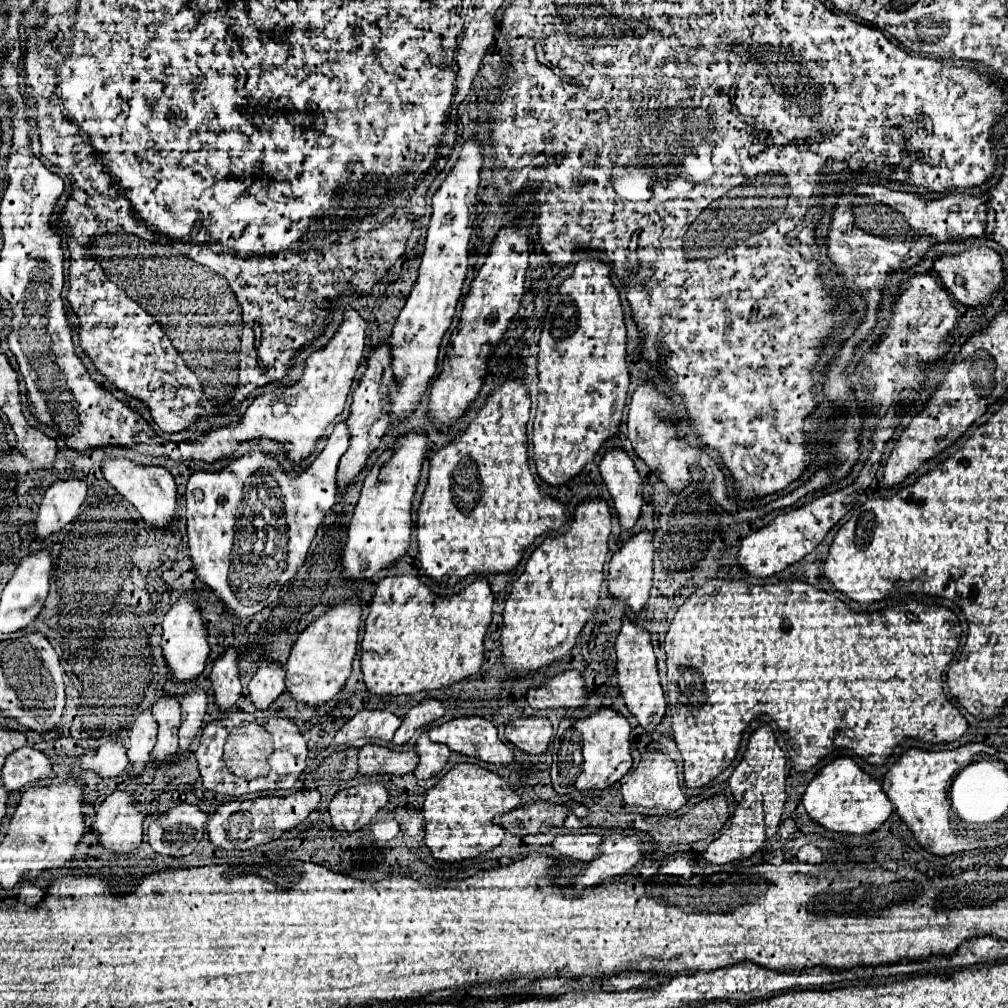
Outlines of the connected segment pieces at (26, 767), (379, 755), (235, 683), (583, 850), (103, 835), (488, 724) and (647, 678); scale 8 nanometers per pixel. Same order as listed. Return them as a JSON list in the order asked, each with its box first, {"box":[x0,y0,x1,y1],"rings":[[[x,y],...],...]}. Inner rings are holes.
[{"box":[1,746,55,792],"rings":[[[23,746],[7,758],[1,778],[3,778],[5,788],[11,792],[11,790],[19,790],[35,780],[55,778],[55,772],[45,754],[41,754],[29,746]]]},{"box":[359,746,419,776],"rings":[[[363,746],[359,750],[359,774],[373,776],[373,774],[393,774],[403,776],[415,770],[419,764],[419,756],[409,752],[395,752],[381,746]]]},{"box":[211,650,241,712],"rings":[[[227,650],[221,658],[215,660],[213,672],[211,672],[211,682],[213,682],[213,694],[215,694],[217,708],[221,712],[231,710],[241,696],[241,682],[239,682],[235,650]]]},{"box":[551,834,601,862],"rings":[[[569,834],[557,836],[551,842],[555,850],[553,856],[571,862],[591,862],[599,854],[599,844],[601,844],[599,834]]]},{"box":[93,790,145,854],"rings":[[[115,790],[99,806],[93,828],[99,834],[99,844],[113,854],[131,854],[143,840],[145,806],[121,790]]]},{"box":[429,718,513,766],"rings":[[[455,718],[429,730],[429,738],[437,744],[445,744],[451,752],[475,756],[481,762],[507,766],[513,760],[513,750],[497,736],[497,728],[491,720]]]},{"box":[615,618,667,734],"rings":[[[625,618],[621,632],[617,636],[615,652],[617,652],[617,684],[623,694],[623,702],[629,708],[629,712],[637,718],[637,722],[643,726],[643,730],[647,734],[653,734],[665,716],[667,704],[665,704],[665,696],[663,696],[663,690],[659,684],[657,662],[655,662],[649,632],[645,632],[639,624],[629,622]]]}]

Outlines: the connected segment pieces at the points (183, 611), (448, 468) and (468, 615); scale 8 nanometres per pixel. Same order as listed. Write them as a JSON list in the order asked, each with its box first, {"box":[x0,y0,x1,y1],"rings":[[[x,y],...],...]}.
[{"box":[161,598,211,682],"rings":[[[181,598],[179,602],[175,602],[173,608],[165,614],[161,648],[163,648],[163,658],[169,666],[175,682],[197,680],[201,676],[201,672],[205,670],[209,652],[211,652],[209,644],[207,644],[207,630],[203,626],[199,608],[189,598]]]},{"box":[417,380,565,584],"rings":[[[505,380],[487,404],[479,410],[469,428],[457,440],[441,448],[431,458],[429,484],[417,512],[419,560],[425,576],[439,584],[457,584],[467,576],[487,576],[513,572],[523,552],[535,538],[559,530],[565,524],[563,504],[539,492],[527,462],[527,420],[529,420],[527,386],[519,380]]]},{"box":[361,576,493,696],"rings":[[[395,576],[379,582],[365,620],[361,642],[361,670],[365,686],[375,696],[413,696],[423,690],[447,688],[483,666],[483,640],[493,616],[493,592],[485,578],[477,578],[459,596],[435,596],[419,576]]]}]

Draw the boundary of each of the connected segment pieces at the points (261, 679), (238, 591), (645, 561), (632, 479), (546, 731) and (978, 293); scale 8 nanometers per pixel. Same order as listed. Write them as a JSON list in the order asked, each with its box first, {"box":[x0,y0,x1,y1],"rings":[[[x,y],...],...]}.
[{"box":[249,662,285,710],"rings":[[[261,662],[257,674],[249,682],[249,700],[257,710],[267,710],[283,692],[285,668],[275,662]]]},{"box":[185,422,349,618],"rings":[[[345,422],[337,424],[333,434],[327,438],[327,446],[325,450],[313,460],[313,466],[309,466],[307,470],[303,472],[293,472],[293,474],[285,474],[281,468],[279,468],[279,462],[271,456],[265,456],[265,452],[257,450],[249,456],[243,456],[239,460],[233,460],[223,472],[219,474],[211,474],[211,472],[195,472],[189,482],[187,482],[187,492],[185,492],[185,508],[187,508],[187,536],[189,536],[189,554],[191,554],[191,560],[195,564],[195,574],[197,578],[207,586],[211,588],[211,592],[219,598],[219,602],[223,604],[223,610],[227,614],[233,614],[237,618],[249,618],[249,616],[255,616],[257,612],[261,612],[265,606],[269,606],[271,602],[277,600],[281,588],[291,582],[297,574],[297,570],[305,564],[307,560],[307,554],[309,554],[309,546],[315,538],[315,532],[317,528],[321,526],[321,520],[323,516],[333,508],[335,504],[335,496],[337,496],[337,488],[335,488],[335,472],[337,472],[337,464],[339,464],[339,458],[343,456],[343,452],[347,450],[347,444],[349,444],[349,438],[347,438],[347,426]]]},{"box":[607,532,653,614],"rings":[[[641,532],[633,538],[629,538],[609,564],[609,580],[607,580],[609,594],[613,598],[621,600],[635,614],[639,614],[649,600],[651,574],[653,574],[653,542],[651,542],[651,538],[653,536],[649,532]]]},{"box":[599,450,643,530],"rings":[[[623,450],[605,452],[599,472],[613,498],[615,512],[623,530],[631,530],[643,506],[643,478],[633,466],[633,460]]]},{"box":[505,718,553,754],"rings":[[[517,718],[505,728],[505,738],[525,754],[543,754],[551,742],[553,728],[547,718]]]},{"box":[935,246,1003,308],"rings":[[[973,246],[971,250],[959,254],[959,256],[947,254],[935,262],[935,272],[941,278],[941,282],[947,286],[947,290],[953,294],[953,298],[969,308],[987,306],[993,300],[993,294],[999,292],[1003,286],[1001,256],[987,246]]]}]

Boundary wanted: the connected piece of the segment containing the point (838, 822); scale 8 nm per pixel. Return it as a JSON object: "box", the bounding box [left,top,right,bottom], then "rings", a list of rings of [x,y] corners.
{"box":[803,758,893,836],"rings":[[[837,758],[815,776],[815,780],[807,786],[803,794],[803,806],[811,820],[827,828],[829,832],[839,834],[853,834],[853,836],[867,836],[881,828],[881,824],[891,816],[893,806],[889,804],[887,796],[881,792],[881,784],[865,774],[853,758]]]}

